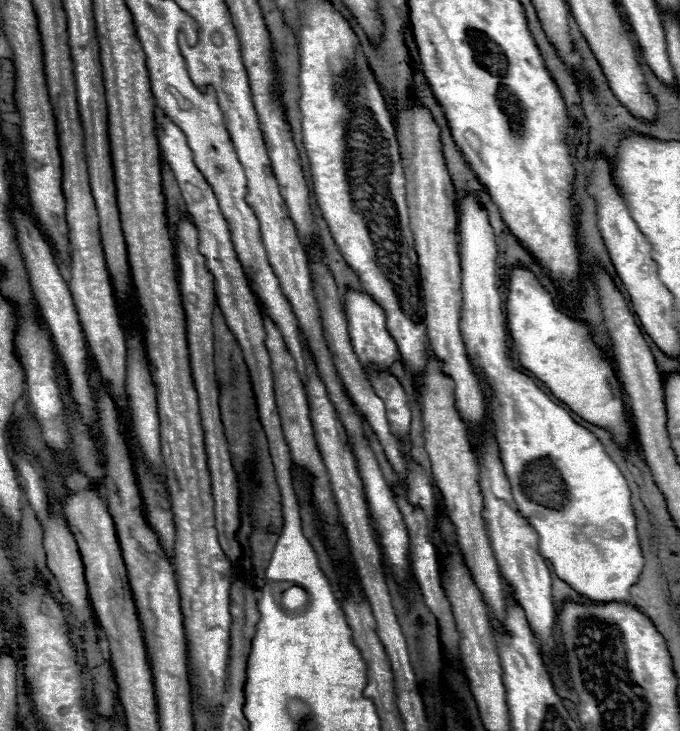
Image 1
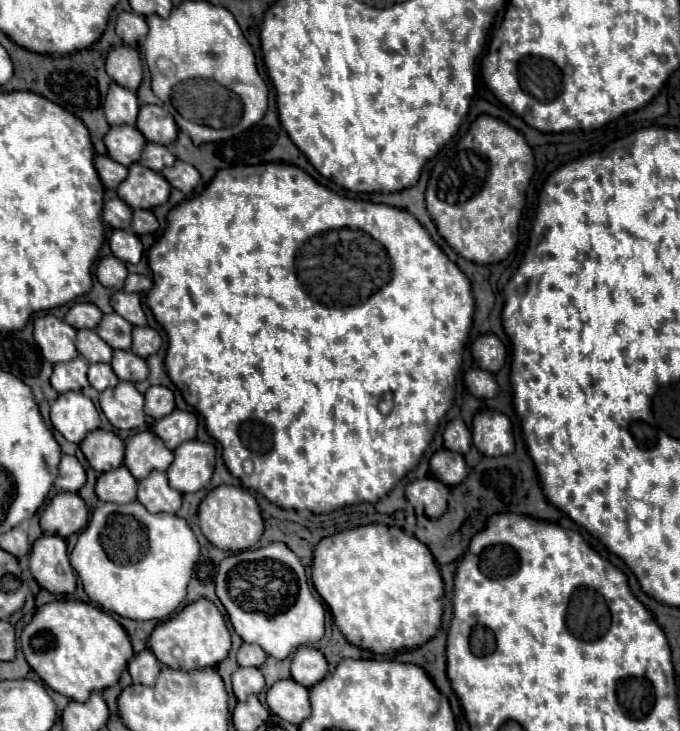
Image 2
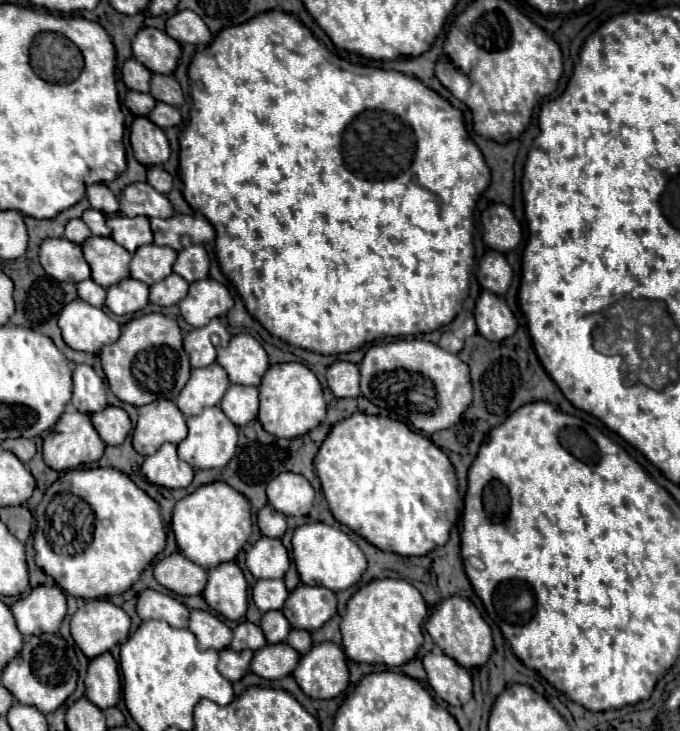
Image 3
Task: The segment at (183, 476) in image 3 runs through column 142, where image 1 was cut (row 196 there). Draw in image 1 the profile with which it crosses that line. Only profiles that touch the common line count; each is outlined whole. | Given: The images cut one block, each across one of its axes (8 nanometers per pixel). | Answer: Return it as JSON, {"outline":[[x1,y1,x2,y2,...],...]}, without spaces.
{"outline":[[470,192,460,202,460,262,462,262,462,338,476,372,482,374,490,390,494,392,494,420,496,436,502,448,502,462,510,476,512,494,522,508,522,514,530,518,532,528,538,534,538,548,546,560,554,566,558,578,568,582,578,594,590,600,626,600,630,602,630,586,636,584,644,556,636,534,636,518,630,504,630,488,618,466,606,454,602,442,574,418,556,406,532,378,518,372,512,364,508,340,506,340,506,316,502,312,502,300,496,290,496,238,488,222,486,210,474,200]]}

